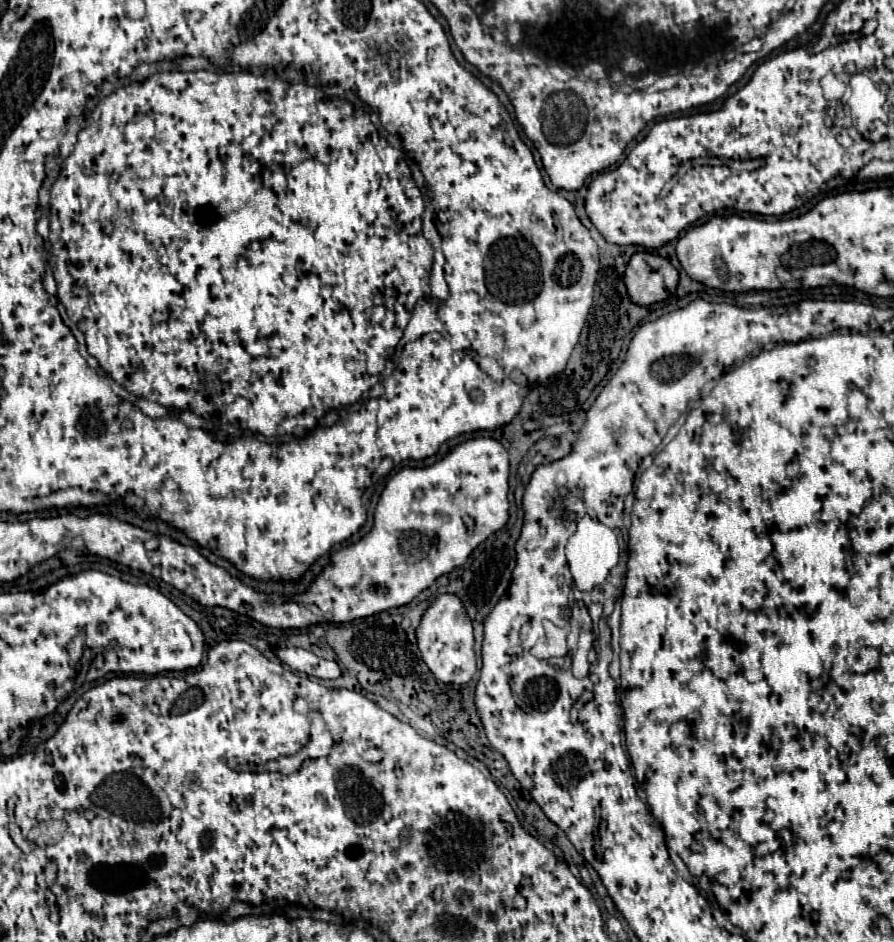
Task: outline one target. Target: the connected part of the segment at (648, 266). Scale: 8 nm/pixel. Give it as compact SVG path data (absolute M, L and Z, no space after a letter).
M638 252L630 258L624 274L628 296L638 306L656 304L674 294L678 284L676 268L662 256Z

